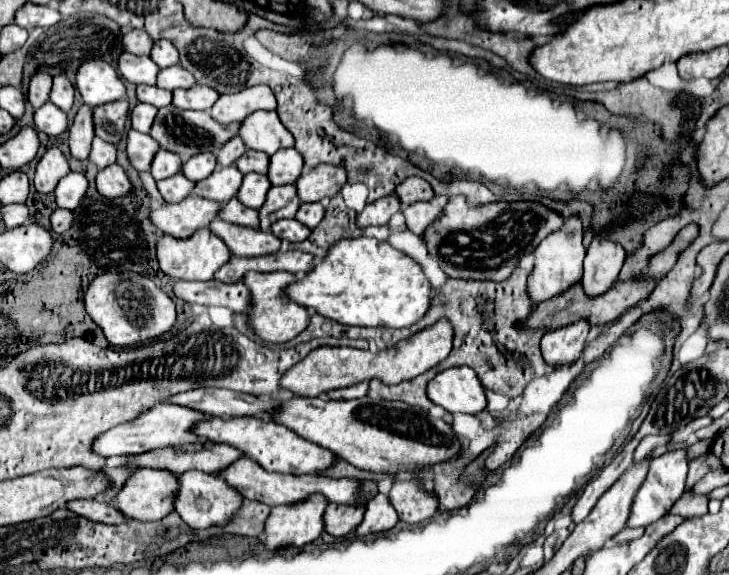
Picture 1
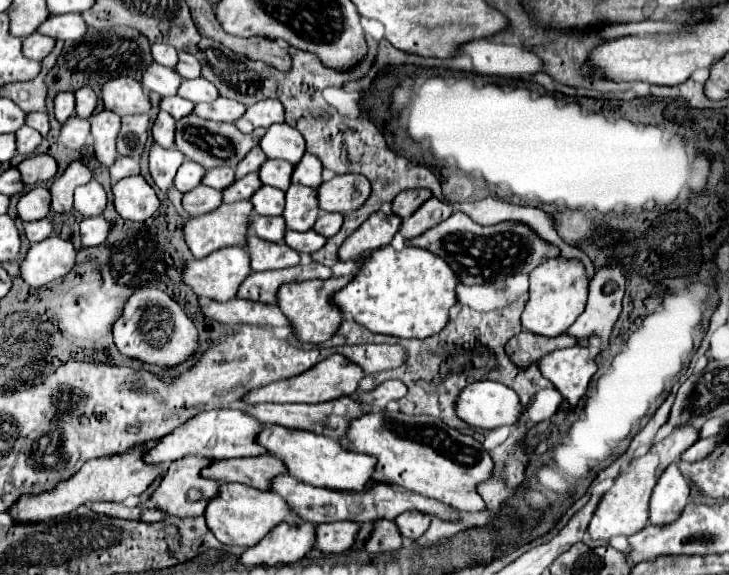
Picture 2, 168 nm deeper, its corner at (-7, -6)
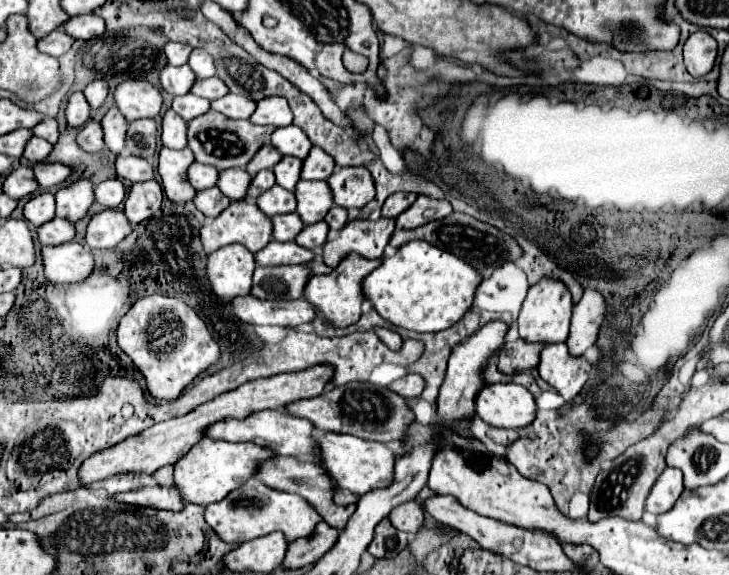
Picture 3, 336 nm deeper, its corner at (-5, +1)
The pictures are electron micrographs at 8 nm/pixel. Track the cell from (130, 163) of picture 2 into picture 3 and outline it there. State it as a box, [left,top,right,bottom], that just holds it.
[115,157,153,183]

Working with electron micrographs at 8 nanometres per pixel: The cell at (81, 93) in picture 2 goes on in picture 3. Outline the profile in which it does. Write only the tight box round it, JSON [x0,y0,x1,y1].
[83,79,109,109]

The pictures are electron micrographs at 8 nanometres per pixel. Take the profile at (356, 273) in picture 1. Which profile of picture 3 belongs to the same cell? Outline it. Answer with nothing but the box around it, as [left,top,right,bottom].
[361,241,481,333]

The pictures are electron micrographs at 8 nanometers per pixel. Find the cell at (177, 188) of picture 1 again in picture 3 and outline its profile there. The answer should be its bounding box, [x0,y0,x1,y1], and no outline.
[193,187,229,217]

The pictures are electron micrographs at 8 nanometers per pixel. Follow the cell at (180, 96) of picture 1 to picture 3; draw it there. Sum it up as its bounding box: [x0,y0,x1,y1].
[211,93,255,119]

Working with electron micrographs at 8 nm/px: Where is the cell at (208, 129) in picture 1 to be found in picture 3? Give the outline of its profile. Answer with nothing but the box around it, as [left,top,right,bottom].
[187,111,273,169]

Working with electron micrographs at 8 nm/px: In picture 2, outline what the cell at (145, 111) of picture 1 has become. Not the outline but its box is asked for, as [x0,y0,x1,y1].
[153,110,175,148]

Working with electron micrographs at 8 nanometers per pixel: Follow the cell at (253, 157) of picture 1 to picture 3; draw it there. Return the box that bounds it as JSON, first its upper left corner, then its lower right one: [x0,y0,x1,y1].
[273,157,301,191]

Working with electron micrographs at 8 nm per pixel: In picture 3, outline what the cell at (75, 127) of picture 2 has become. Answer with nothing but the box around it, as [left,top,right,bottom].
[77,121,105,153]

